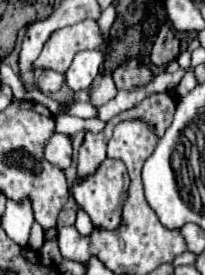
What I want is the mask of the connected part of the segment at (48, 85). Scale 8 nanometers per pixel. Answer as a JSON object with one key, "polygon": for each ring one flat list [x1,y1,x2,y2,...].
{"polygon":[[42,70,38,74,38,80,36,80,36,88,44,94,52,94,52,92,58,92,60,86,64,82,64,74,60,72,54,72,54,70]]}

